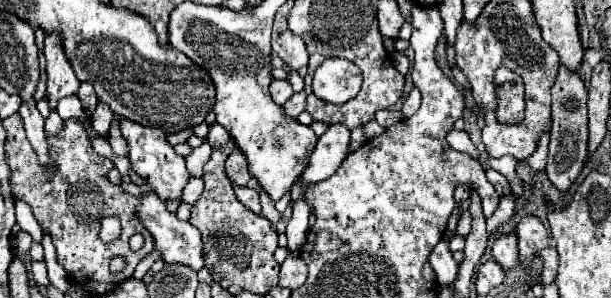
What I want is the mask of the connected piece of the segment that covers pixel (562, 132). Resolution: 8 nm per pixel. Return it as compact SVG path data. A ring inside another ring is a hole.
M561 66L557 82L551 88L551 96L553 96L553 110L551 110L553 128L551 128L549 160L545 172L549 180L561 192L565 192L579 176L587 158L587 90L577 72L569 72L565 66Z

